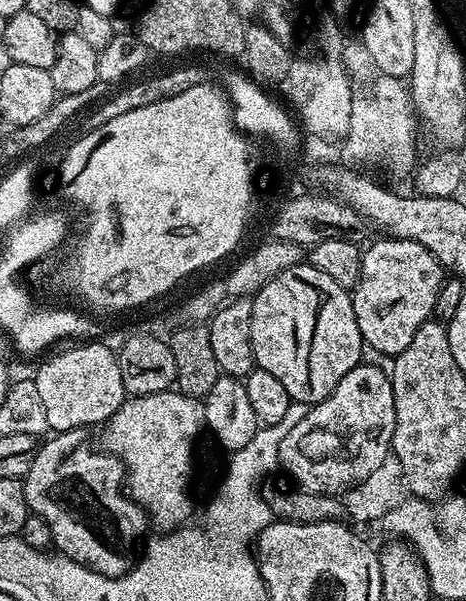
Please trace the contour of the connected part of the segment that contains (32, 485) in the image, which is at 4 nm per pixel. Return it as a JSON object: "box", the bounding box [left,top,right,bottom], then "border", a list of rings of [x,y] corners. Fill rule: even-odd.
{"box":[22,428,150,578],"border":[[[81,428],[49,437],[49,442],[37,449],[22,479],[24,491],[29,511],[50,524],[52,540],[59,553],[102,576],[117,578],[129,574],[137,561],[138,550],[132,545],[149,533],[150,518],[127,493],[108,494],[108,490],[115,488],[116,481],[125,477],[126,471],[119,458],[107,452],[96,454],[88,434],[87,429]]]}

